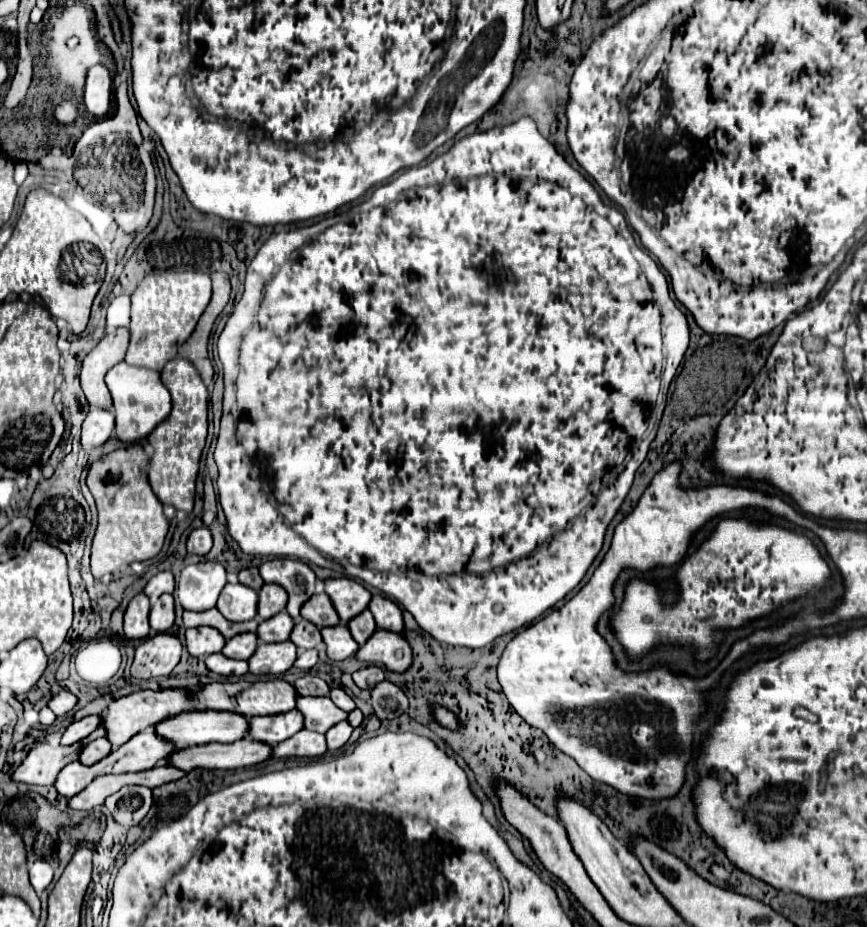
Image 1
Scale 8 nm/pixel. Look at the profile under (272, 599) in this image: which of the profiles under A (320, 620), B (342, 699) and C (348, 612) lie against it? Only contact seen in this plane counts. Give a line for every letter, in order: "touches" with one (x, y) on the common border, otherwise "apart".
A: apart
B: apart
C: apart

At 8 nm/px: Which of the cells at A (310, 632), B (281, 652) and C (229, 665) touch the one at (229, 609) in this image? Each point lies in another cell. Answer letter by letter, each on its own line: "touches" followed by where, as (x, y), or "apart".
A: apart
B: apart
C: apart

